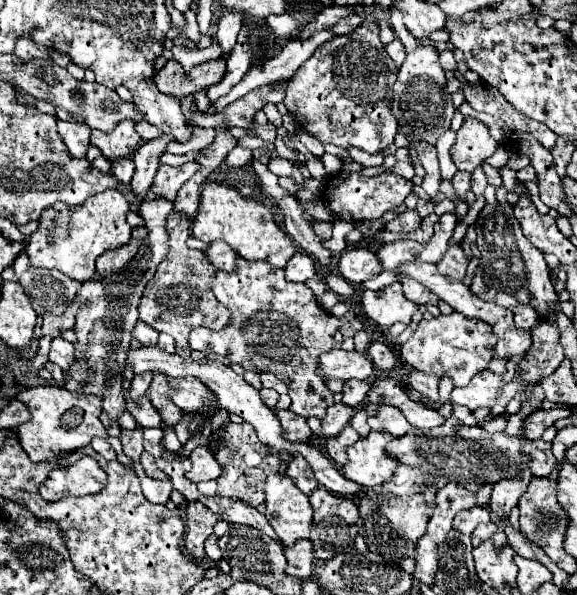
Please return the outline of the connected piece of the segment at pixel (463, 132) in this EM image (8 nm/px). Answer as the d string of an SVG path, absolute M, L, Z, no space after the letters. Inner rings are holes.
M468 116L456 132L456 142L450 148L450 156L458 170L474 172L498 150L498 146L500 144L490 136L488 126Z

